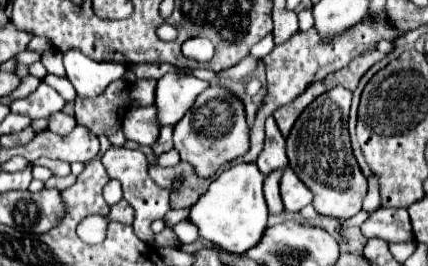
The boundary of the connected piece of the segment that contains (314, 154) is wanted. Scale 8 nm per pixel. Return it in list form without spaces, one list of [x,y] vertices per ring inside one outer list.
[[[337,85],[309,103],[309,107],[295,121],[287,137],[287,157],[295,175],[313,193],[313,207],[321,215],[339,219],[353,217],[361,211],[361,201],[367,193],[367,179],[361,175],[359,165],[351,151],[347,119],[349,119],[351,91]]]

